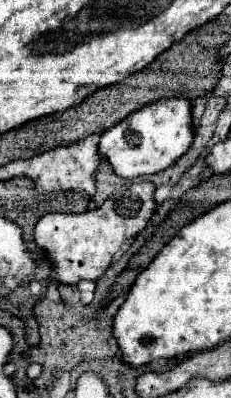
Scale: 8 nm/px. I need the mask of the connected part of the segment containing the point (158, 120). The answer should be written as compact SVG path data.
M185 97L161 99L141 107L127 119L105 131L99 141L99 153L105 157L119 177L133 179L141 175L153 175L173 165L193 143L191 101Z

